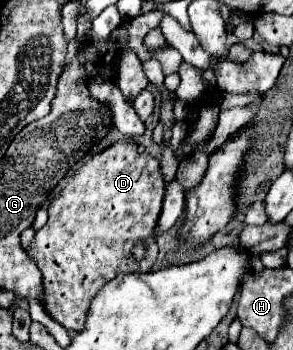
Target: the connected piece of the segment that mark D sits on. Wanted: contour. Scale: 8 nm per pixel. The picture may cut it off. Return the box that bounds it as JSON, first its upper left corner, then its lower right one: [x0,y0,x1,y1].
[29,141,165,333]

